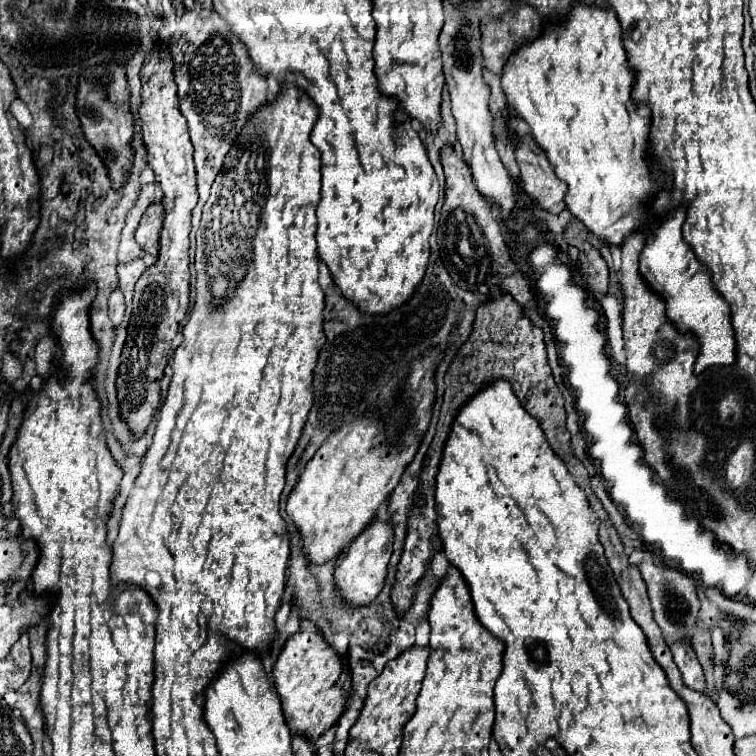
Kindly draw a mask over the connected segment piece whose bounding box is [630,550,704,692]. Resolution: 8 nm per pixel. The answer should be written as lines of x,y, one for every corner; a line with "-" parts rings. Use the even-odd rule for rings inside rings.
634,550
630,556
630,564
636,564
640,568
640,574
648,586
648,596
650,596
652,610
654,610
654,620
662,628
662,634
664,634
664,638
666,638
666,642
674,654
674,662
682,674
684,686
688,686
696,692
704,692
704,672
702,672
702,668
696,660
696,654
690,646
690,630
696,626
696,616
700,610
700,600
696,596
694,580
690,576
686,576
684,572
658,566
654,562
652,552

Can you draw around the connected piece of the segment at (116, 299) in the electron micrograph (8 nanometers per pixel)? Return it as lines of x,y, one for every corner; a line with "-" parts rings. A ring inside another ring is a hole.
116,288
112,294
110,294
110,320
114,322
114,326
118,326
122,322
122,316
124,316
124,296
120,292
120,288

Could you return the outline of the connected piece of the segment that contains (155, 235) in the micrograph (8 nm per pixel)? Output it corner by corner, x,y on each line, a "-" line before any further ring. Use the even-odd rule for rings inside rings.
154,202
142,214
140,226
136,230
136,242
140,244
140,248
144,252
152,254
154,258
158,256
158,250
160,250
160,230
162,230
162,222
164,222
162,202

